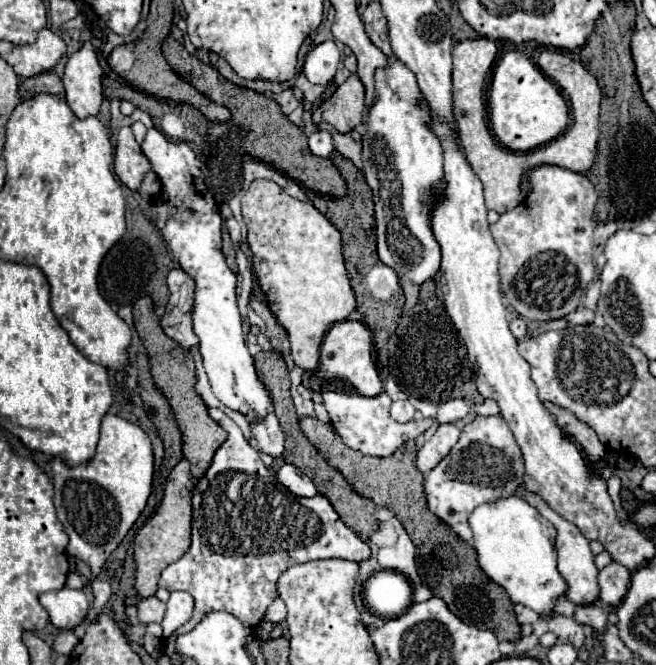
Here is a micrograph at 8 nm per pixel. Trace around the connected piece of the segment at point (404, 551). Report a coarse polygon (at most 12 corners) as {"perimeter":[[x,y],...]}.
{"perimeter":[[397,520],[397,544],[381,546],[377,562],[397,570],[419,588],[415,546]]}

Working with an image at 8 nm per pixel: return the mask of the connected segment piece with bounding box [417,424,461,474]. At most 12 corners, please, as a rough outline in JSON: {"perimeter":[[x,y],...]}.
{"perimeter":[[441,424],[417,452],[417,468],[433,470],[457,444],[459,428]]}

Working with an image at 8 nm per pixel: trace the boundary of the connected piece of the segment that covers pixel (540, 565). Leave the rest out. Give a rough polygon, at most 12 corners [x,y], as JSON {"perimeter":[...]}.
{"perimeter":[[519,496],[469,516],[483,572],[537,614],[567,590],[555,528]]}

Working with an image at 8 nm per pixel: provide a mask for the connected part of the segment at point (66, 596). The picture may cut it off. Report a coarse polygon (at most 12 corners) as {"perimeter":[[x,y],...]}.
{"perimeter":[[61,588],[39,596],[53,626],[83,622],[89,602],[83,590]]}

